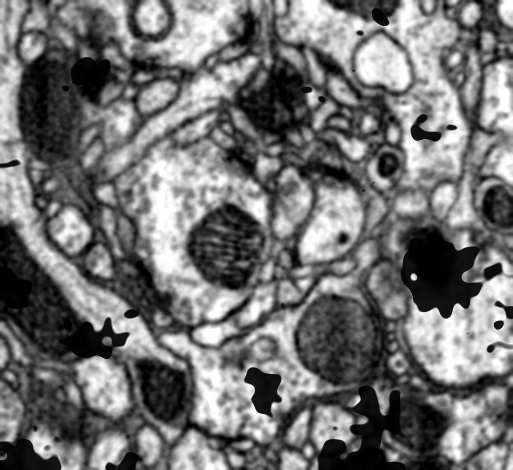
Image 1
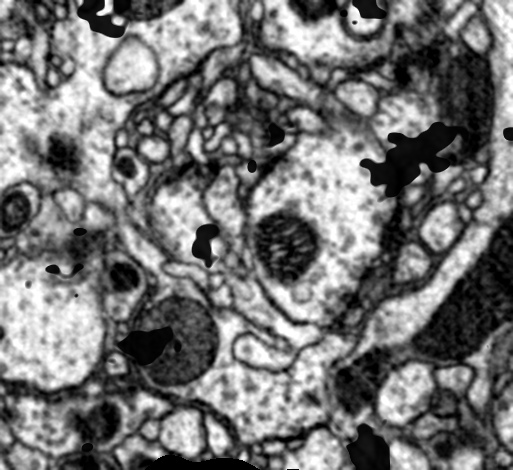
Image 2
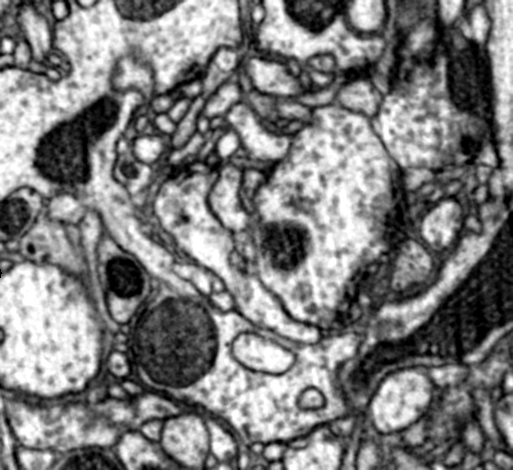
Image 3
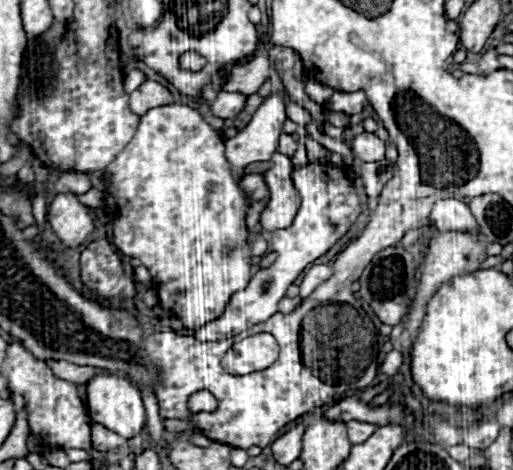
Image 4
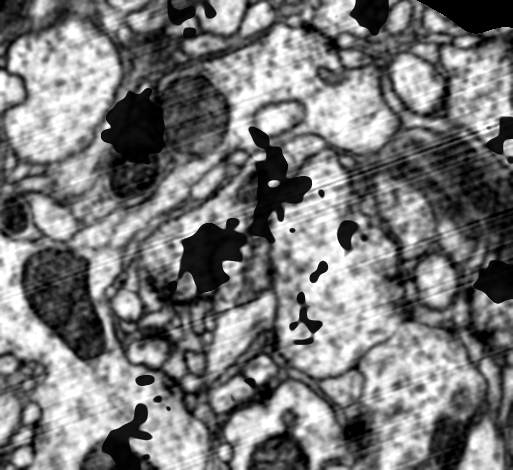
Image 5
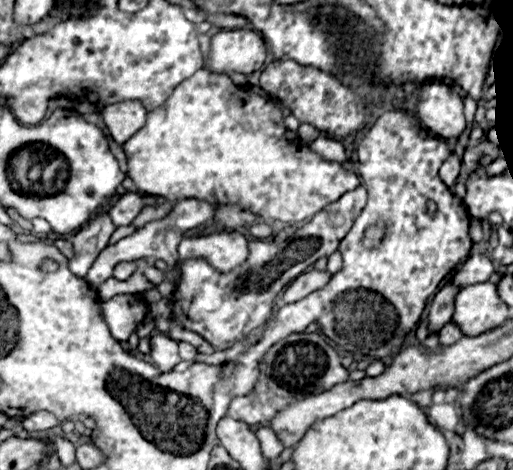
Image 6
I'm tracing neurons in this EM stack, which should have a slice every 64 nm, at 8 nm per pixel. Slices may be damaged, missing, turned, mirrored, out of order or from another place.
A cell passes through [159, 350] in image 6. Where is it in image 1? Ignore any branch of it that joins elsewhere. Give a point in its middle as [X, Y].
[354, 148]

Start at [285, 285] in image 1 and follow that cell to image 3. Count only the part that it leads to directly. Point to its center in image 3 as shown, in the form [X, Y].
[225, 302]

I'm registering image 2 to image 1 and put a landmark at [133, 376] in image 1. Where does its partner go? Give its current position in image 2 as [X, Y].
[379, 376]

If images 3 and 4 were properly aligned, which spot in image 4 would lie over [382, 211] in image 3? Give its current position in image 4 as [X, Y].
[130, 211]

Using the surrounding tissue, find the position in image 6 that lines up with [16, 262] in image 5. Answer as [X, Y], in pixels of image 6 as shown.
[185, 465]

